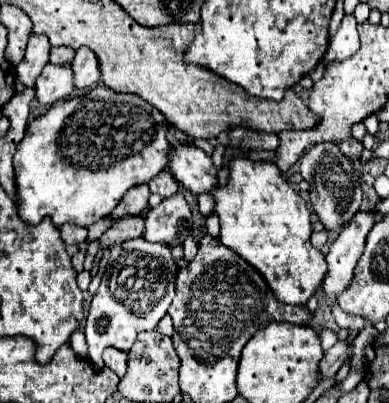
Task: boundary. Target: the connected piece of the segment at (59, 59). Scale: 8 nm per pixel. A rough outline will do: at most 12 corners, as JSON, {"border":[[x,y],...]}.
{"border":[[52,48],[52,64],[72,62],[74,48]]}

